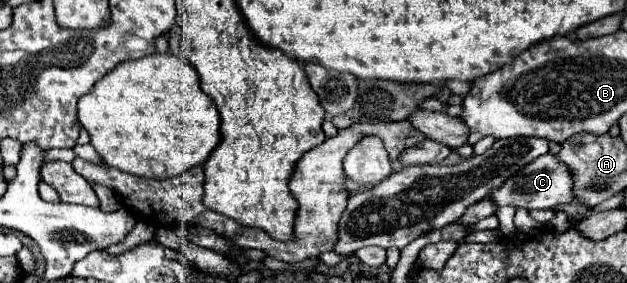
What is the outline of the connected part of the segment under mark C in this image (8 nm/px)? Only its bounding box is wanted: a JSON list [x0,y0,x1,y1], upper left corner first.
[490,153,574,211]

